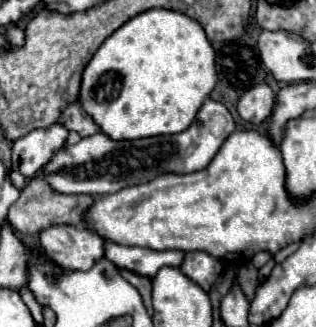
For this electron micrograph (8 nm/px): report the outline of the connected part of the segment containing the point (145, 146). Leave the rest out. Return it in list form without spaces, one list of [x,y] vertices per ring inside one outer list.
[[[207,98],[199,108],[195,122],[179,134],[115,142],[103,132],[97,132],[89,138],[83,138],[75,146],[63,146],[47,162],[47,166],[43,166],[43,178],[51,184],[53,190],[63,194],[113,194],[125,186],[151,182],[153,178],[167,172],[189,174],[203,170],[233,130],[235,122],[229,110],[221,102]]]

